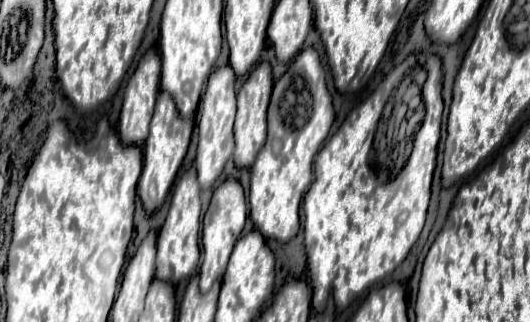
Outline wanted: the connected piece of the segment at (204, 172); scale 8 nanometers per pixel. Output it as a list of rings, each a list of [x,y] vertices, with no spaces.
[[[231,66],[217,68],[207,82],[207,90],[201,100],[201,120],[199,120],[199,148],[197,148],[197,176],[203,190],[213,188],[217,178],[233,152],[233,122],[235,122],[235,82],[237,76]]]

